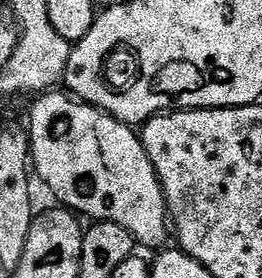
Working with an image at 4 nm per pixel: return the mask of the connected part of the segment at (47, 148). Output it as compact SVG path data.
M50 90L37 97L28 119L30 133L30 155L32 168L50 187L59 205L75 214L91 216L91 221L111 220L116 226L124 226L128 234L142 247L158 250L167 243L168 213L164 190L158 181L156 170L142 145L142 137L131 125L122 124L116 117L109 116L101 108L84 104L65 91Z

